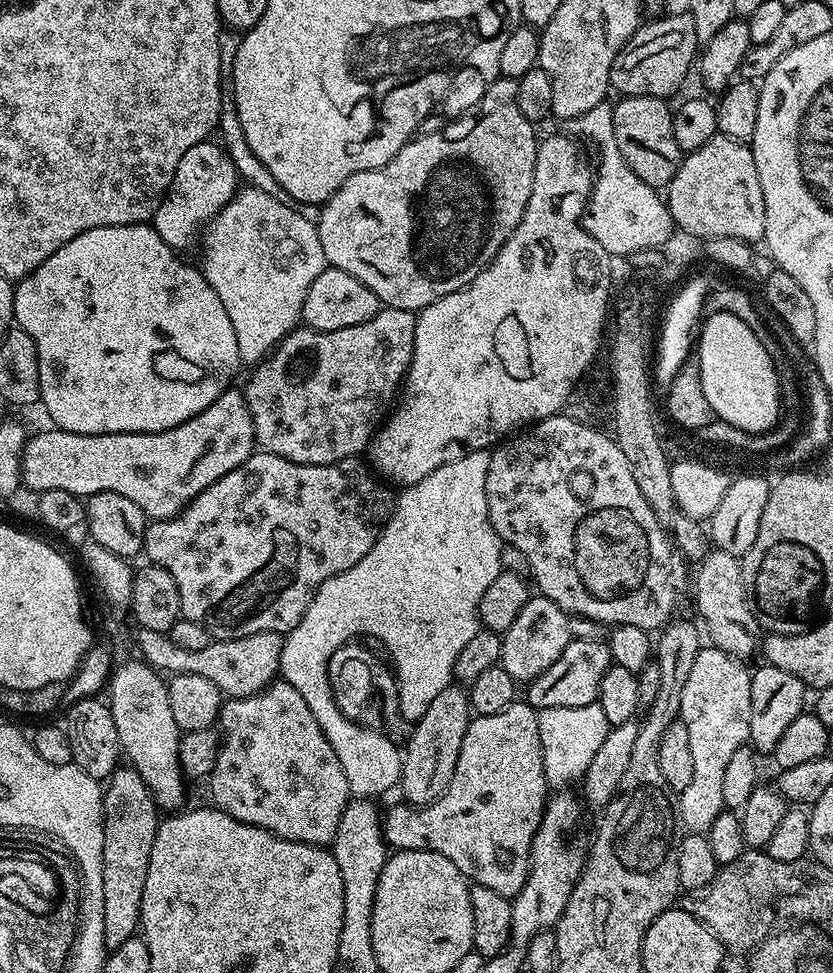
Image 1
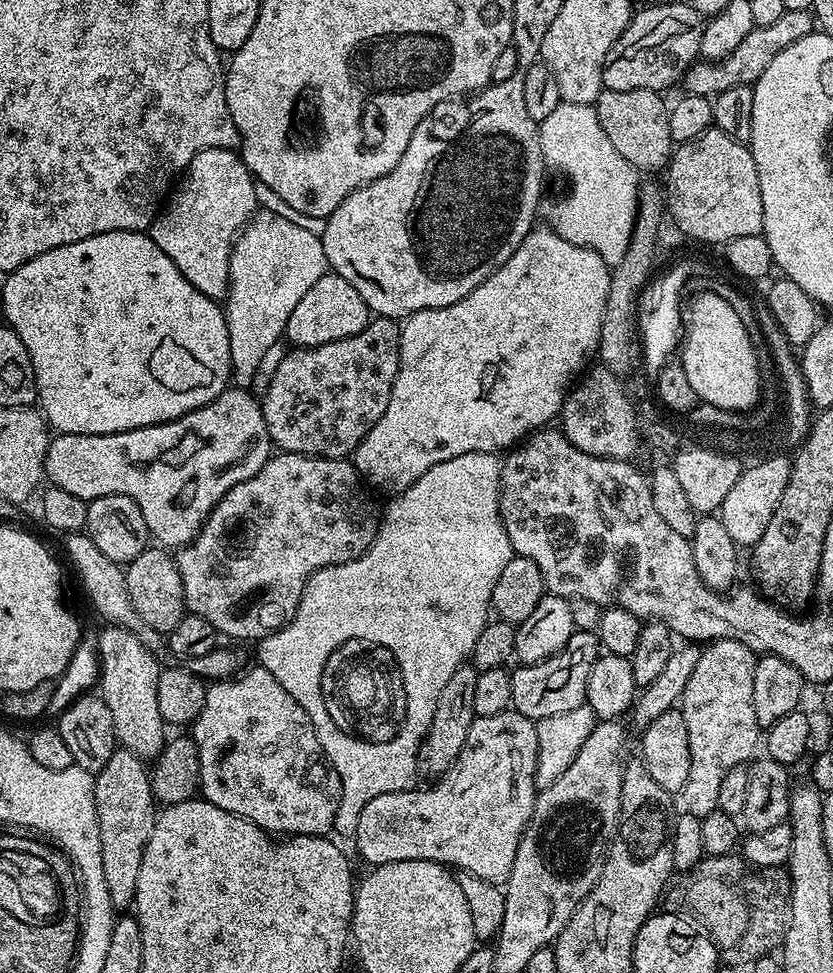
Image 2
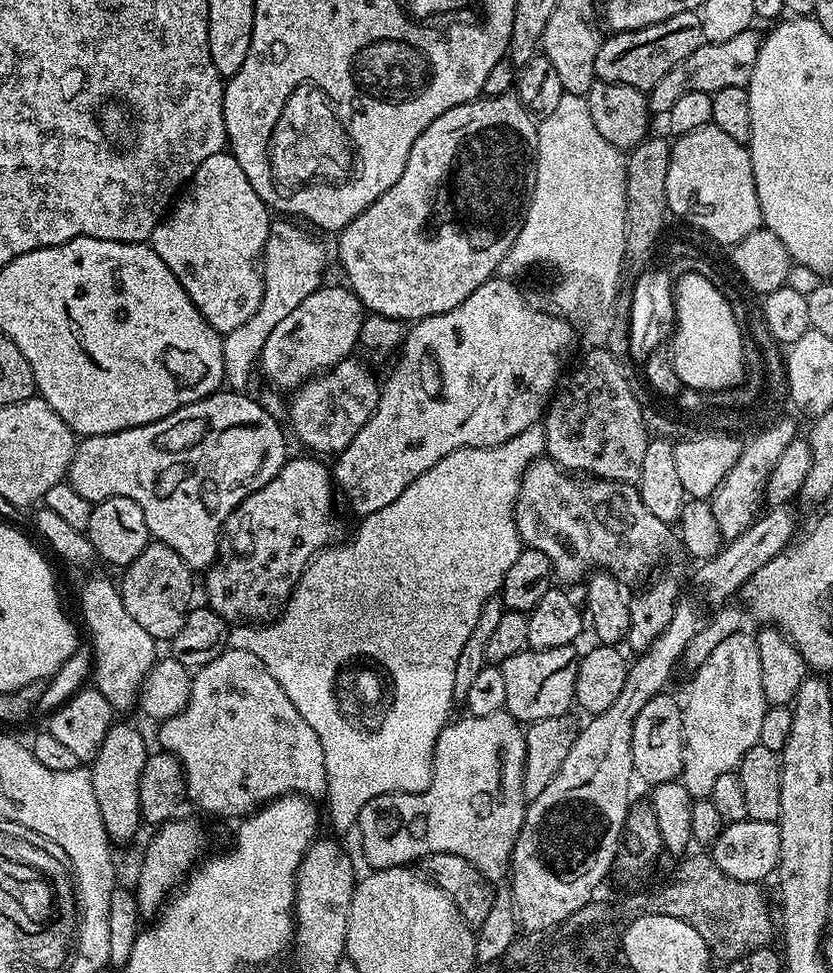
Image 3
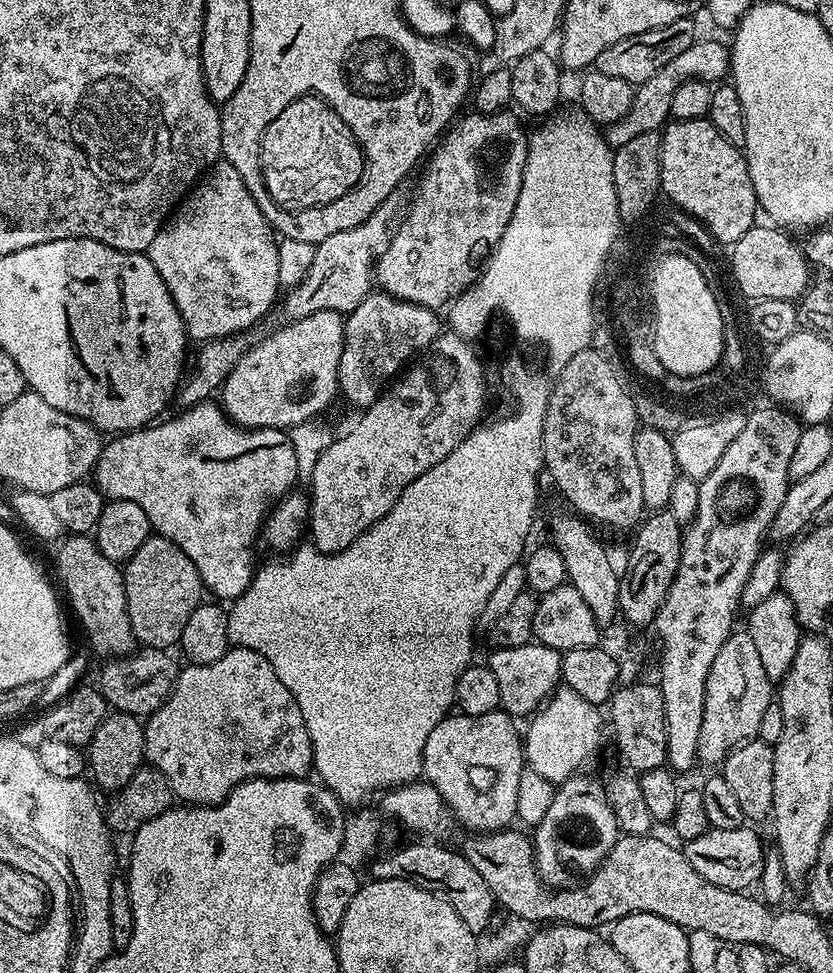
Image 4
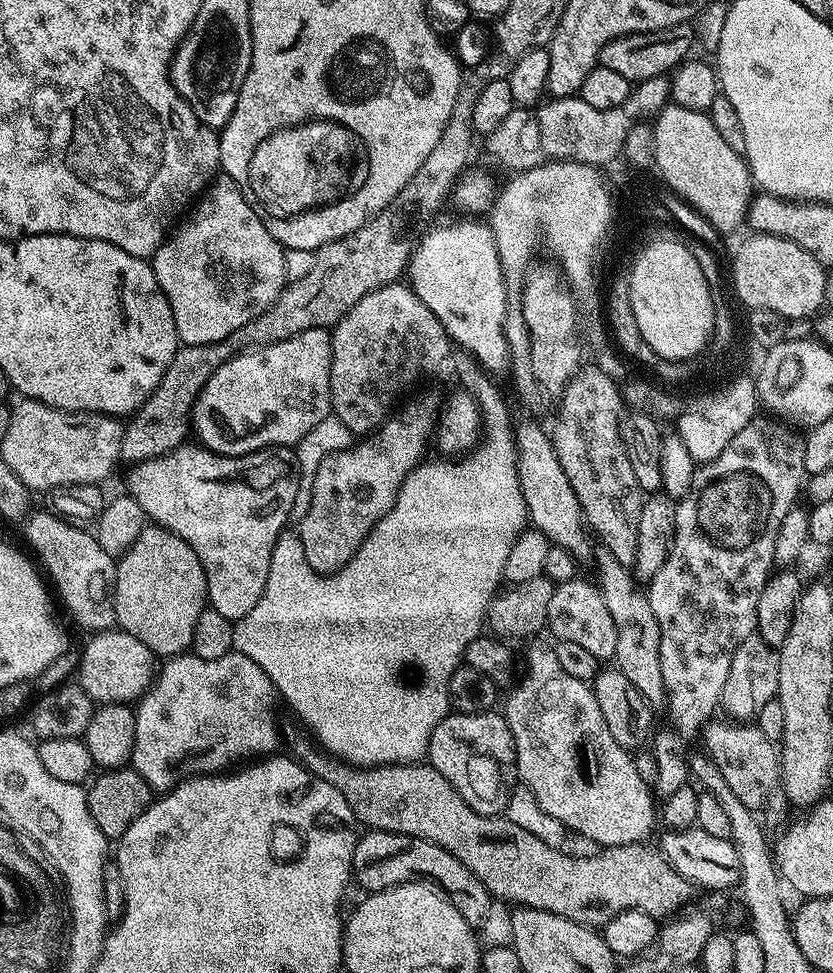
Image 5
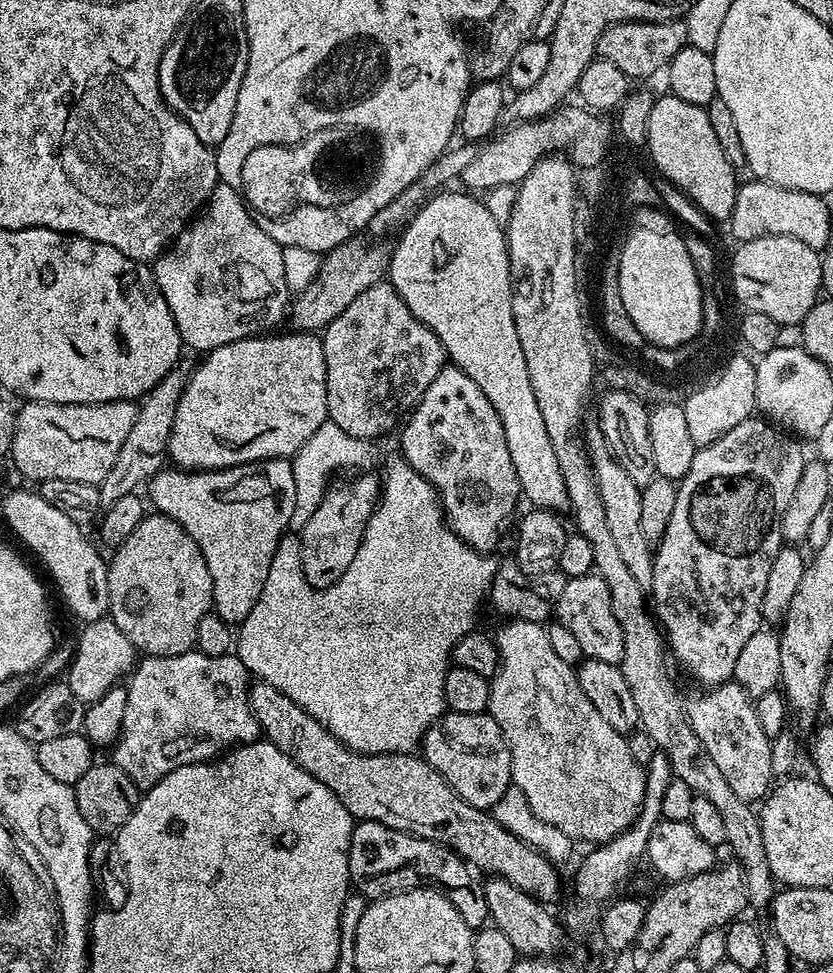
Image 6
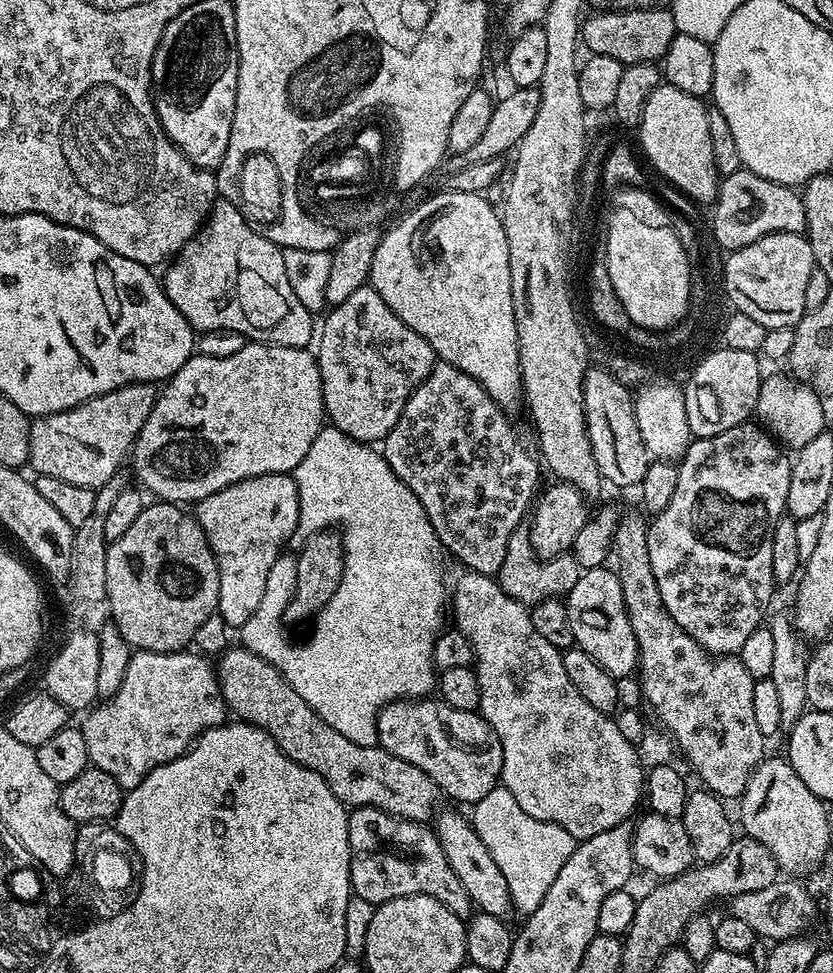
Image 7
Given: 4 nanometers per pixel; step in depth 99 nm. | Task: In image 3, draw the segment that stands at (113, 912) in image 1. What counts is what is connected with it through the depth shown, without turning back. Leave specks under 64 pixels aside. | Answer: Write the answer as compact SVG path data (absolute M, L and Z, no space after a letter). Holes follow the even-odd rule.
M113 723L102 738L98 754L90 762L94 798L98 798L98 810L102 814L102 826L112 842L128 840L142 827L139 808L139 776L147 762L150 747L144 736L132 724Z

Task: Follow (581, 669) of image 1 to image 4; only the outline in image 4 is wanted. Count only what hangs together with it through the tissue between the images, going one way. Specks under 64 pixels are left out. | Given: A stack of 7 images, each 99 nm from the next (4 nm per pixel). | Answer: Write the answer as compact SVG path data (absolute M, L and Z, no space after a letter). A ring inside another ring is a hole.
M535 642L513 648L493 647L491 651L486 657L486 663L490 674L494 674L494 679L498 682L500 708L513 718L531 717L561 683L561 653L554 651L550 646Z

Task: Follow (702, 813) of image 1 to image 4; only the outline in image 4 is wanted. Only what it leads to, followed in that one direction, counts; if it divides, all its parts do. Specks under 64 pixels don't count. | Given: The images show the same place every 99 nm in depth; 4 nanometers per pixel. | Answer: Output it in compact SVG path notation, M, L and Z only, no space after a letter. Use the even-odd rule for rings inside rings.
M736 630L718 650L718 658L714 658L714 666L710 666L710 674L706 678L706 704L702 710L702 730L698 734L696 754L701 765L723 765L728 753L747 740L753 739L758 730L758 722L762 722L762 713L766 706L774 703L774 682L766 678L766 670L758 650L754 647L754 638L750 638L747 631Z

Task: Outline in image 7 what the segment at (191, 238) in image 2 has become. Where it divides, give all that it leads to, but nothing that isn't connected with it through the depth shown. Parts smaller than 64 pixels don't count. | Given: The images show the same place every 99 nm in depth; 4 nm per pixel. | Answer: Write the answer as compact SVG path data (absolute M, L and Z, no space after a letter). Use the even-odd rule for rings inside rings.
M217 199L216 203L212 206L212 211L208 214L208 219L205 220L204 225L201 226L200 229L196 231L196 236L191 240L190 242L186 242L186 246L182 249L182 251L177 254L176 257L163 269L162 272L162 283L164 285L164 293L170 298L170 302L174 302L174 306L176 309L179 310L179 312L182 314L182 318L186 318L186 322L191 326L192 329L194 329L197 333L200 332L237 332L238 335L244 336L240 338L247 338L249 341L252 342L259 342L262 344L277 344L278 346L294 346L295 348L308 348L309 345L311 345L311 340L313 343L314 340L314 328L312 332L312 320L314 320L314 313L310 311L310 309L307 309L306 306L302 306L300 301L298 300L298 297L296 294L294 294L293 290L290 288L289 279L286 278L286 269L285 269L285 263L283 261L283 251L278 247L274 242L270 242L267 238L267 235L263 231L257 230L253 225L250 223L250 221L245 216L244 212L242 211L241 205L239 203L230 201L230 200L222 200Z

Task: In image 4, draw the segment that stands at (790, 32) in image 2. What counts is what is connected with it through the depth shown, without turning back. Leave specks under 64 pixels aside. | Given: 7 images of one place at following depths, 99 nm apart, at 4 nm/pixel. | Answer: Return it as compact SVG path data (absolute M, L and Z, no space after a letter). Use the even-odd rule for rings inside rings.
M697 38L693 44L686 46L682 54L666 62L662 70L656 71L646 82L635 85L632 94L632 105L626 110L624 117L618 122L607 125L606 139L608 147L615 150L626 146L630 138L638 138L638 134L660 132L669 123L670 98L674 98L674 90L682 86L682 82L701 80L710 85L723 81L729 75L732 66L732 54L727 43L720 40L704 40Z

